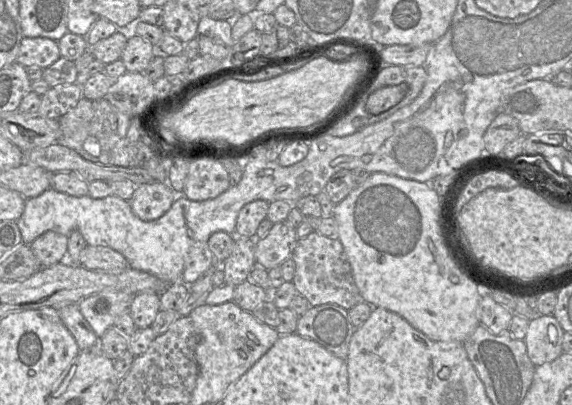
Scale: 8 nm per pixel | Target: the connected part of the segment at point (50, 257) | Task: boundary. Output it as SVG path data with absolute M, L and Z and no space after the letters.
M48 231L34 240L29 247L42 268L50 267L67 259L68 236Z

